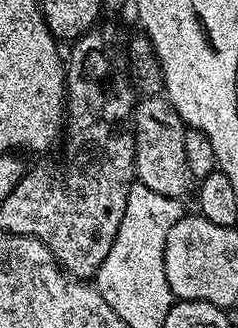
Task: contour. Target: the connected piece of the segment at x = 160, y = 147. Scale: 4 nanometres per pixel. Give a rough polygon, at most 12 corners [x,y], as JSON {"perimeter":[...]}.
{"perimeter":[[162,95],[134,110],[137,180],[179,199],[192,189],[187,126]]}

